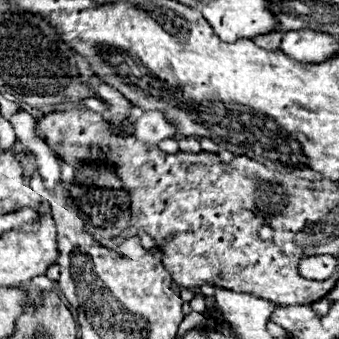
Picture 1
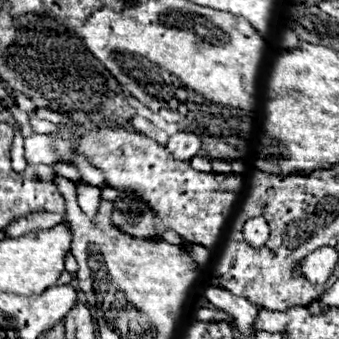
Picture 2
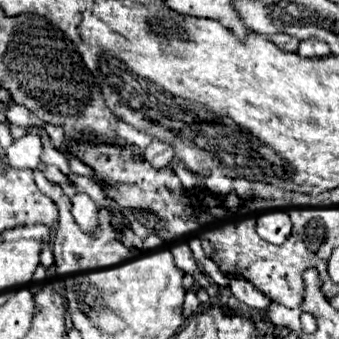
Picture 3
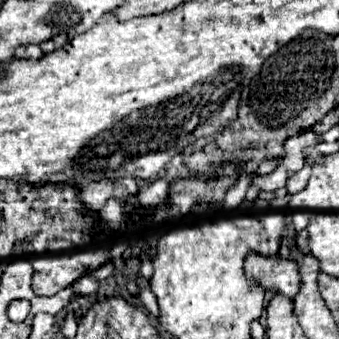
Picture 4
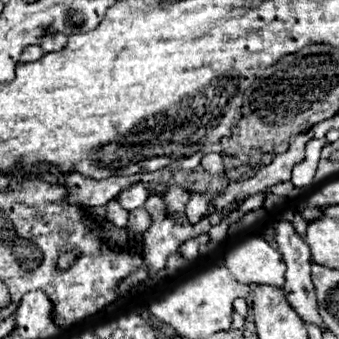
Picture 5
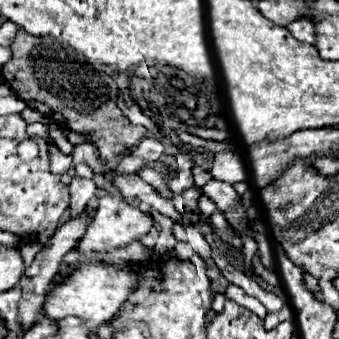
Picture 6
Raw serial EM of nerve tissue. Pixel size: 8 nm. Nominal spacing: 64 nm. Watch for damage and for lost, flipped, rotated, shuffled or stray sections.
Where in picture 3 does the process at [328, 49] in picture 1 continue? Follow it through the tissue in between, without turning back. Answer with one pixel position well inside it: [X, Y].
[311, 48]

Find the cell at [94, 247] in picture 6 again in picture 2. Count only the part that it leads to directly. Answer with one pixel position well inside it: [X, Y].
[89, 199]

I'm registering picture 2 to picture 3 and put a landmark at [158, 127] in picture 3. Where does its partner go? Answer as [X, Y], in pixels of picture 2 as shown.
[179, 122]

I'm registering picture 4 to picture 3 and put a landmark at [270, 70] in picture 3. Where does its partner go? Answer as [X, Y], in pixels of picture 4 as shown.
[73, 71]

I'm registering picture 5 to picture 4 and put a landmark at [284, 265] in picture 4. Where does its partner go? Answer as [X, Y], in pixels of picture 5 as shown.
[275, 255]

